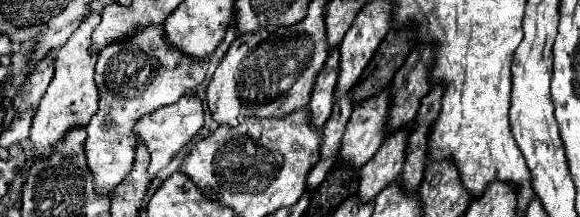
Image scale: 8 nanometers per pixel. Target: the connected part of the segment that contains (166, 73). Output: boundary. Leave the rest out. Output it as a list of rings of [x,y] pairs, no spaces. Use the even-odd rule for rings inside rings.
[[[150,24],[144,28],[138,28],[138,32],[134,32],[132,36],[112,42],[100,52],[98,64],[96,64],[96,84],[98,84],[98,92],[100,92],[100,108],[90,118],[90,124],[86,126],[88,138],[84,144],[88,164],[94,172],[96,192],[110,194],[114,190],[114,186],[118,186],[130,174],[130,168],[134,164],[134,150],[138,144],[138,134],[134,132],[134,124],[146,112],[154,112],[154,108],[174,104],[180,96],[186,94],[186,90],[192,90],[198,84],[202,84],[204,76],[206,76],[204,62],[196,56],[188,56],[188,54],[180,52],[178,48],[174,48],[164,36],[164,24]]]

